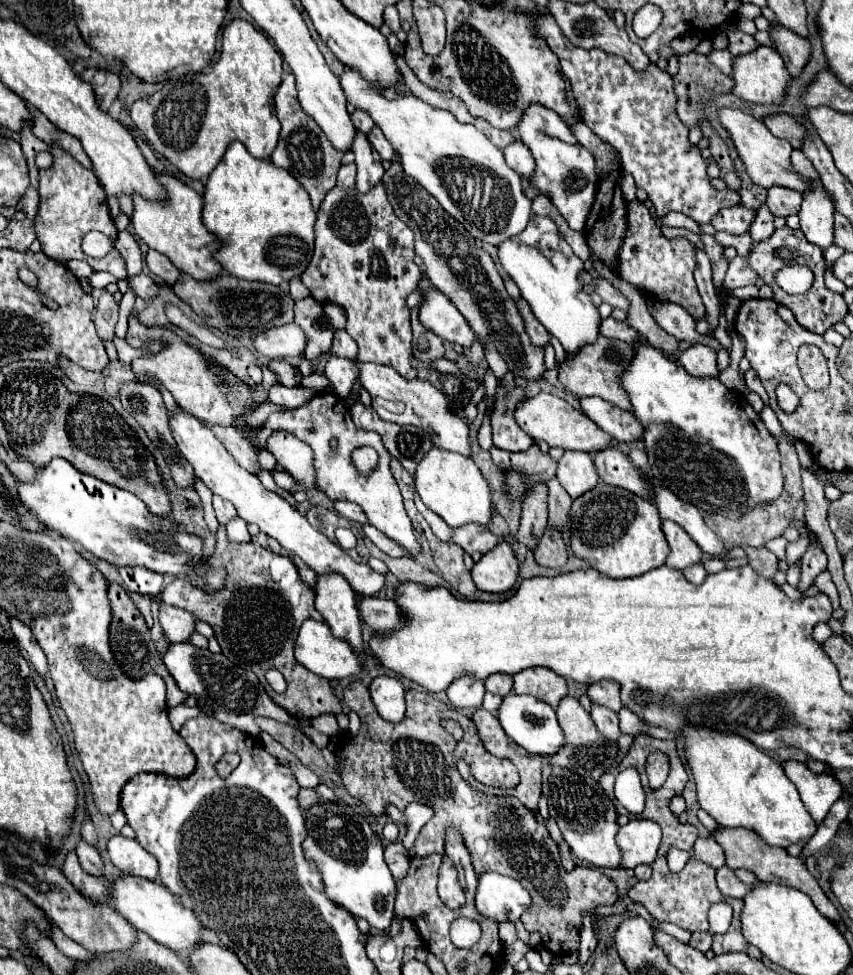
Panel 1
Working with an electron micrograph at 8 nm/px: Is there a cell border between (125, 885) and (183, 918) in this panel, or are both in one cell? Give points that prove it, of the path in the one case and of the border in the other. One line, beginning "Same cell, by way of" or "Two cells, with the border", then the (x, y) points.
Same cell, by way of (165, 913)

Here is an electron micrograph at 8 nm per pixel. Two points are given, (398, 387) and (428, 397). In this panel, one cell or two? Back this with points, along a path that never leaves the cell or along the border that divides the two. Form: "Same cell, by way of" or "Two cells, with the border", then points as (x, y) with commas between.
Same cell, by way of (410, 387)

